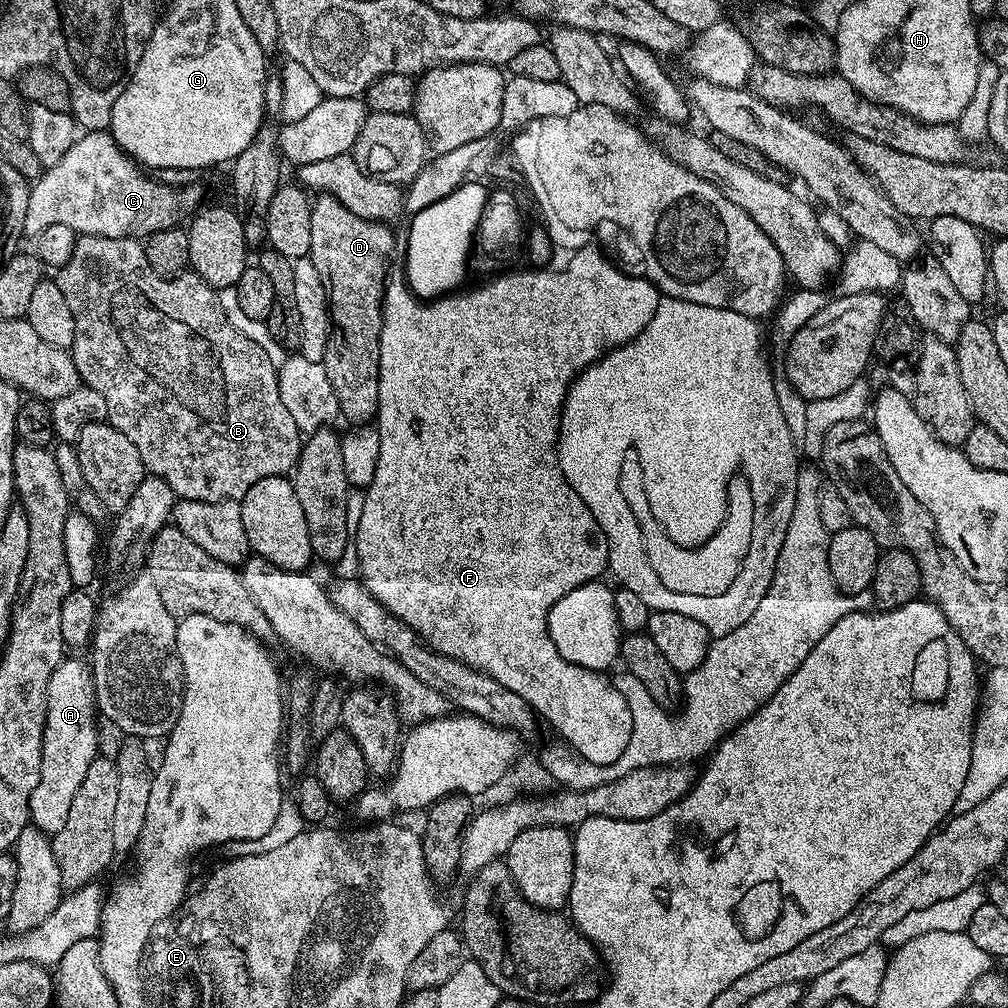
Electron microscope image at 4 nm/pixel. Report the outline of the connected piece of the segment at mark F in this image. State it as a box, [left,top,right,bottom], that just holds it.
[354,248,662,764]

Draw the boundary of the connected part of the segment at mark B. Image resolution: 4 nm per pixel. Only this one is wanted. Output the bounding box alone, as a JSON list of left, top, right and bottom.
[54,235,302,566]

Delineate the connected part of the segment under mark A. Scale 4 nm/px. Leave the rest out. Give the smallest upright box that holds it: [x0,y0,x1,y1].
[28,658,97,834]

